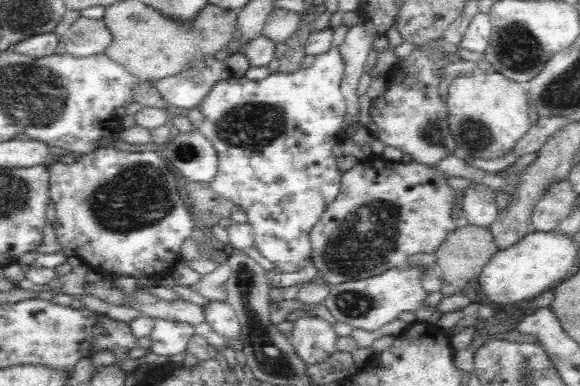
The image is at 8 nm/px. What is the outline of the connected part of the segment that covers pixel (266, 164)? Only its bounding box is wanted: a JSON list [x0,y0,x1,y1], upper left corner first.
[197,47,347,272]

